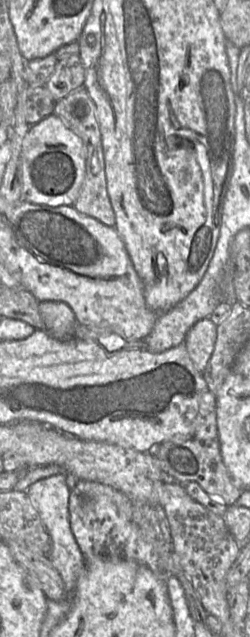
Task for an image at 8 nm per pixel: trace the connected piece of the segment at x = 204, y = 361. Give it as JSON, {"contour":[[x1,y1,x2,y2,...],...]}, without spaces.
{"contour":[[209,318,196,322,186,334,184,344,197,371,208,365,217,337,217,325]]}

